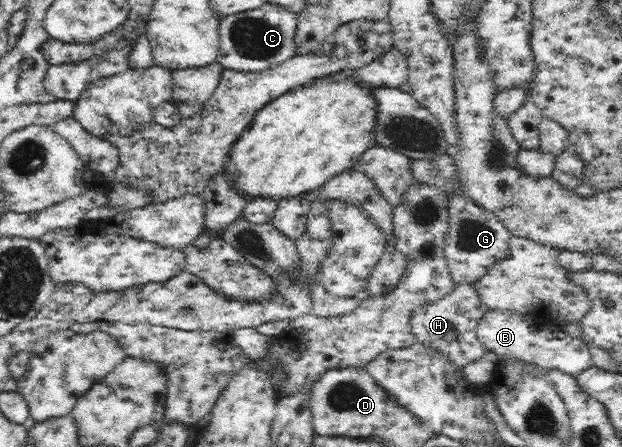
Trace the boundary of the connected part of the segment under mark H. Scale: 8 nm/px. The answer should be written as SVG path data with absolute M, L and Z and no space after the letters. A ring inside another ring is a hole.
M475 282L471 284L455 284L443 298L431 301L433 304L418 304L408 309L406 313L405 326L409 340L421 342L427 347L437 348L437 350L447 353L451 361L463 368L464 363L479 357L489 357L482 352L482 347L476 332L480 320L491 310L489 305L481 299ZM413 310L413 312L411 312Z

